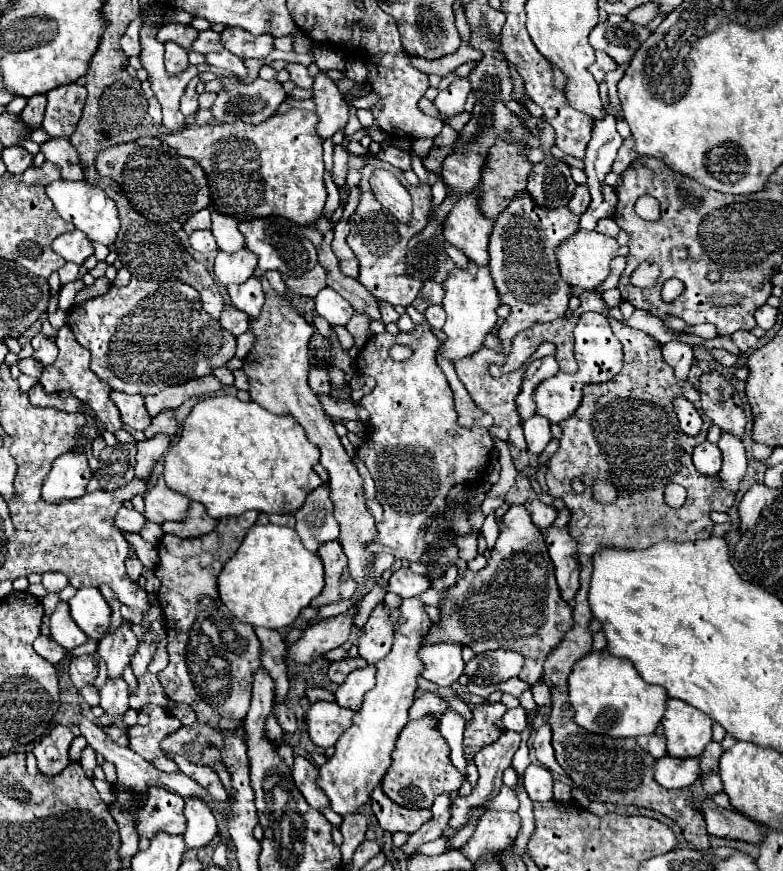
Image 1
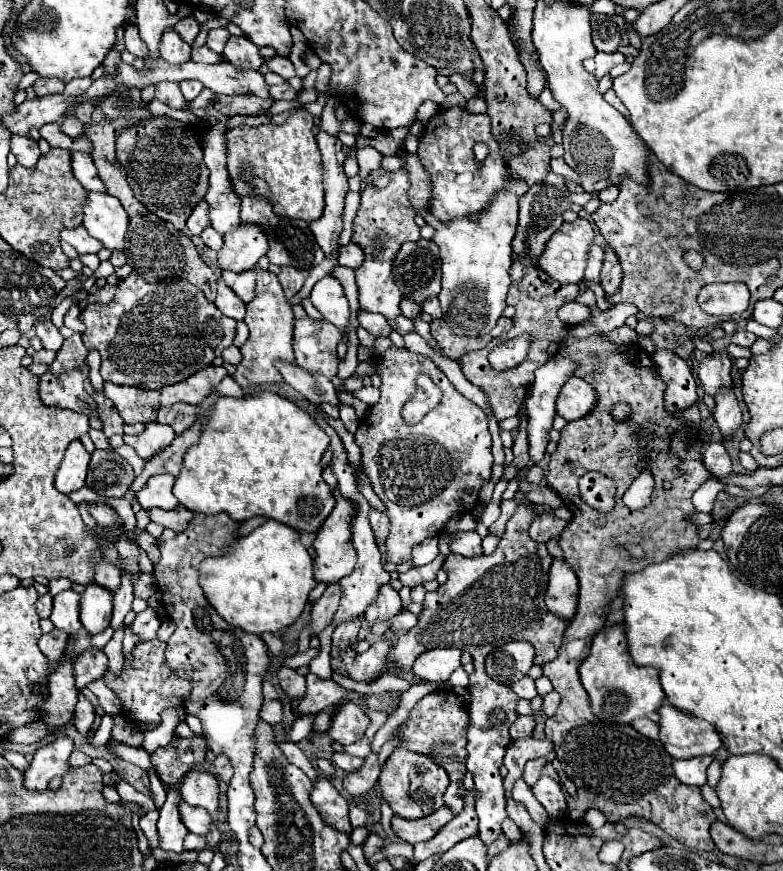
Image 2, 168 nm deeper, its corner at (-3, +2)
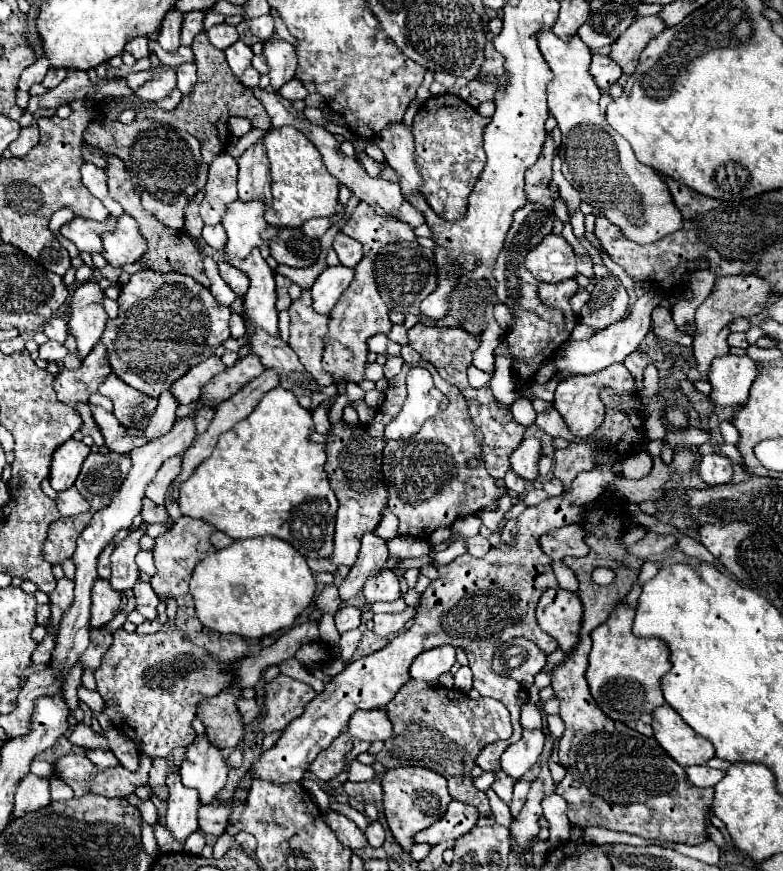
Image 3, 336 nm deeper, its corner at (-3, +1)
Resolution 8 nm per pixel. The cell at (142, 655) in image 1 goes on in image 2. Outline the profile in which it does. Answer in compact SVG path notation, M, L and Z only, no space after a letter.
M147 606L143 612L139 612L135 616L135 620L131 624L131 630L135 634L139 634L141 640L151 640L151 638L155 638L159 626L161 626L161 620L157 616L157 610L151 608L151 606Z

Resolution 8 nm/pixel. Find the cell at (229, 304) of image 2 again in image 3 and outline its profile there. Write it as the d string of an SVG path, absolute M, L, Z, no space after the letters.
M205 255L203 257L203 263L205 263L205 273L207 273L207 277L209 277L209 281L211 281L211 295L221 303L221 305L227 305L227 307L233 307L233 303L237 301L237 295L231 291L231 287L221 279L221 275L219 275L219 271L217 271L217 263L209 257L209 255Z

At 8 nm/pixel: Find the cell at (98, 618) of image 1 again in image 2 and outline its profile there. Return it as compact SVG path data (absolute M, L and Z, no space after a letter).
M91 582L81 596L81 622L89 634L103 632L111 622L113 594L107 588Z

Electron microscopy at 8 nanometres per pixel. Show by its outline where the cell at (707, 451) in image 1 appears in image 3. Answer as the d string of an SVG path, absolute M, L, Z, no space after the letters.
M707 453L707 455L701 457L699 475L709 485L721 485L721 483L729 483L731 481L733 467L731 467L731 461L725 455Z

